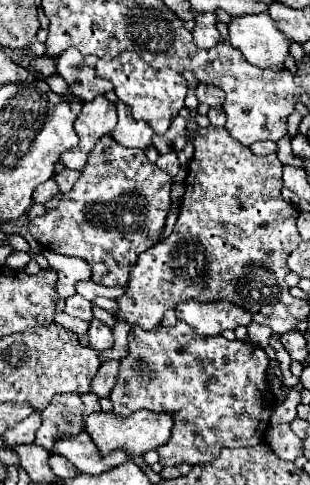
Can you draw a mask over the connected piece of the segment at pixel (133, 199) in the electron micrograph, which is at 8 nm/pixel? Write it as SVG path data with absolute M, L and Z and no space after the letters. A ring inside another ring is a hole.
M104 135L92 149L80 179L72 191L64 193L56 209L48 209L42 217L32 219L30 235L42 249L62 255L82 257L92 265L92 279L104 287L124 287L138 255L160 241L166 215L170 209L172 177L148 161L144 151L134 151L114 143L114 137Z

